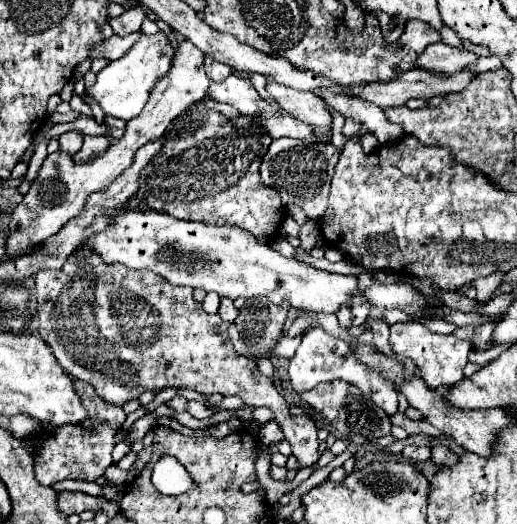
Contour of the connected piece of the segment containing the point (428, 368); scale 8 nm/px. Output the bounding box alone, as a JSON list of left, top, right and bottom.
[389,322,473,390]

